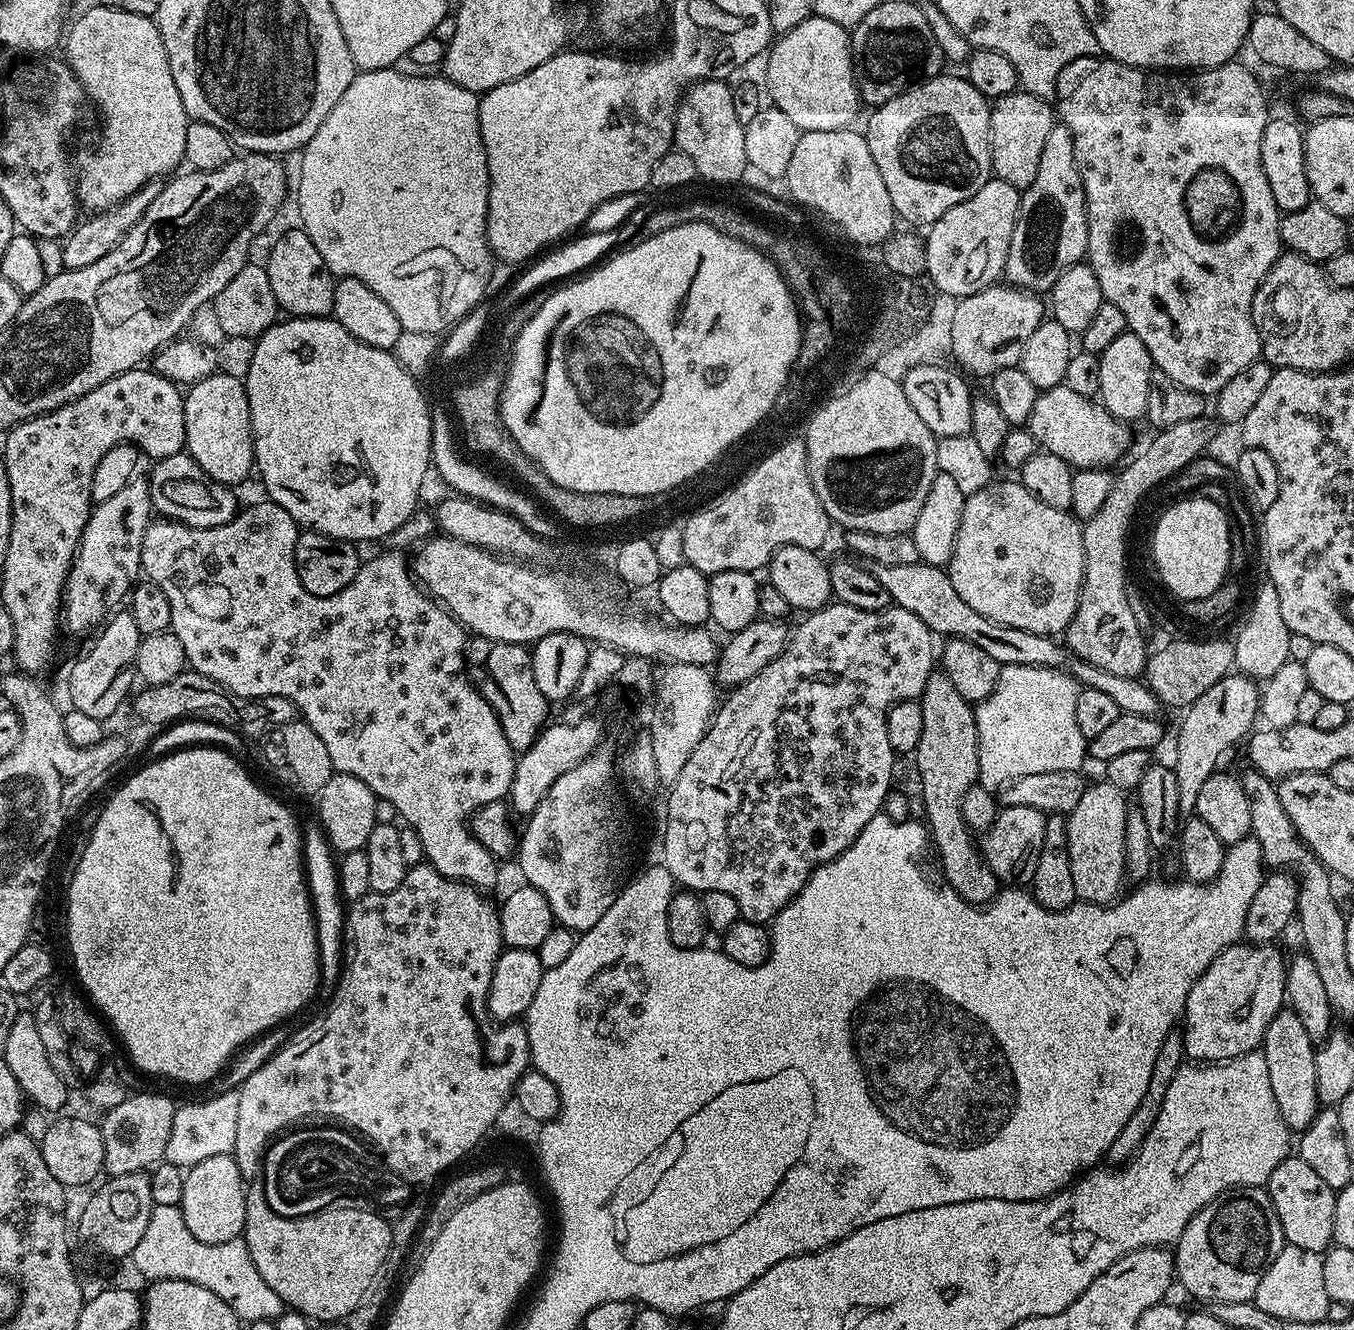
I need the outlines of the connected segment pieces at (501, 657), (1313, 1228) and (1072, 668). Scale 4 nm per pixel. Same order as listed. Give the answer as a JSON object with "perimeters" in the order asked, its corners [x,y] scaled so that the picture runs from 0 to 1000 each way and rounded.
{"perimeters":[[[[353,478],[345,482],[344,505],[346,511],[366,535],[378,565],[383,567],[391,564],[391,561],[394,561],[406,541],[406,528],[400,522],[400,519],[397,519],[397,513],[394,513],[392,489],[386,484],[368,483]]],[[[954,868],[949,871],[941,883],[938,883],[935,892],[951,935],[959,937],[961,940],[970,940],[976,943],[984,938],[987,896],[979,892],[979,889],[976,889],[976,886],[973,886],[972,880],[965,877],[959,868]]],[[[645,421],[640,422],[640,426],[643,432],[645,432],[645,435],[648,435],[648,438],[651,438],[651,441],[654,441],[661,456],[672,459],[672,462],[678,462],[678,465],[681,465],[681,468],[684,468],[685,473],[692,479],[719,483],[719,486],[728,489],[728,492],[731,492],[731,495],[734,495],[734,498],[740,501],[751,499],[787,503],[800,517],[820,522],[820,525],[826,528],[828,535],[854,538],[855,534],[857,535],[857,527],[848,518],[844,511],[829,510],[826,507],[811,504],[811,501],[805,501],[801,496],[794,495],[781,479],[764,477],[761,474],[752,474],[749,471],[738,469],[731,465],[725,465],[722,459],[719,459],[718,456],[713,456],[713,453],[710,453],[708,444],[705,444],[705,438],[702,438],[700,431],[696,426],[682,423],[672,426],[651,426]]]]}

